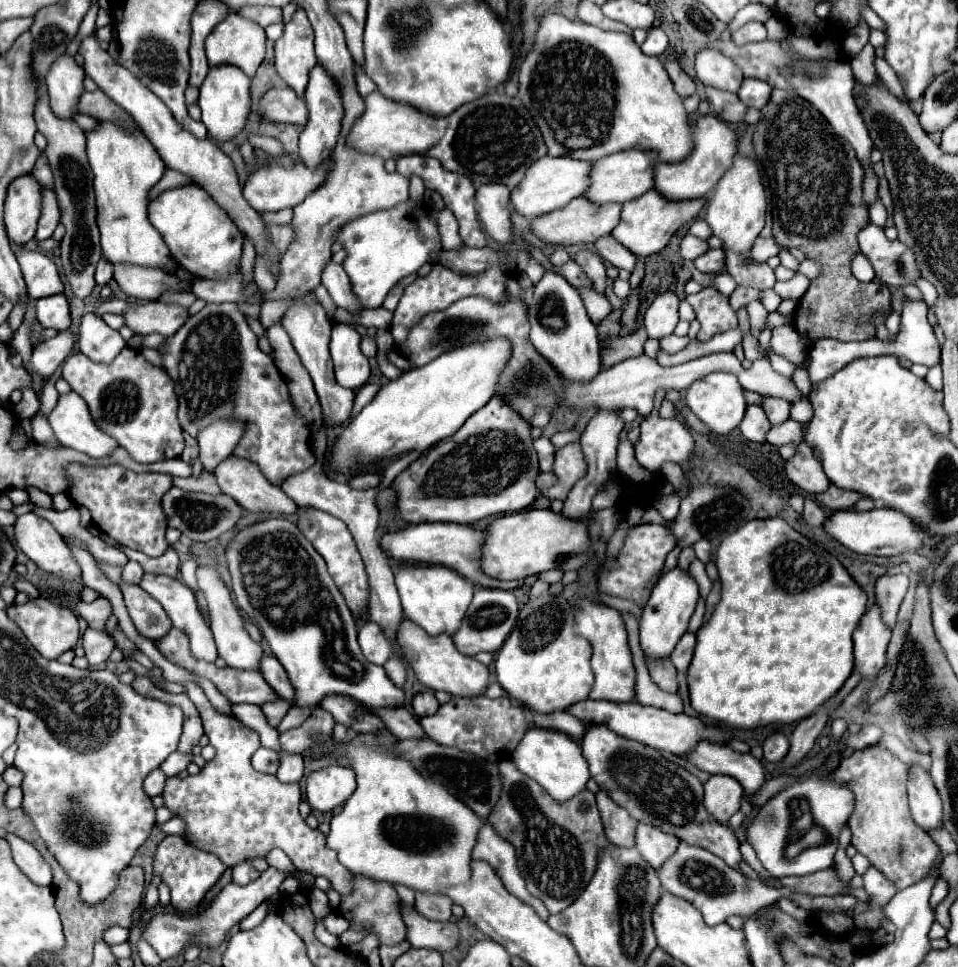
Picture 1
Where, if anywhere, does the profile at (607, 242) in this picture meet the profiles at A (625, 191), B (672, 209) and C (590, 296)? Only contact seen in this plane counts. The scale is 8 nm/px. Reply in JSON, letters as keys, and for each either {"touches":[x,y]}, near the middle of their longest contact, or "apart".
{"A":"apart","B":{"touches":[623,245]},"C":"apart"}

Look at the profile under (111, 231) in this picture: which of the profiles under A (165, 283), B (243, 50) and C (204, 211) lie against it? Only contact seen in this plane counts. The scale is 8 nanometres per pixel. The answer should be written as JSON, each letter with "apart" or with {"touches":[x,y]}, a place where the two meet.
{"A":{"touches":[138,265]},"B":"apart","C":{"touches":[161,236]}}

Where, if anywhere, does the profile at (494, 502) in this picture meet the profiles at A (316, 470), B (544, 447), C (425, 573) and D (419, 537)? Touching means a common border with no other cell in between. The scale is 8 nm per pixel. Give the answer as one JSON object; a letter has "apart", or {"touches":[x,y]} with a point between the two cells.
{"A":{"touches":[406,468]},"B":{"touches":[537,455]},"C":"apart","D":{"touches":[442,521]}}

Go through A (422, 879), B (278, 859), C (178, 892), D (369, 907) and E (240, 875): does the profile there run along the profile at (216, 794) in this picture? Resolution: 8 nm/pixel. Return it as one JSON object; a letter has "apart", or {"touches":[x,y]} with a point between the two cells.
{"A":{"touches":[337,857]},"B":{"touches":[286,855]},"C":{"touches":[204,851]},"D":{"touches":[352,888]},"E":{"touches":[241,861]}}

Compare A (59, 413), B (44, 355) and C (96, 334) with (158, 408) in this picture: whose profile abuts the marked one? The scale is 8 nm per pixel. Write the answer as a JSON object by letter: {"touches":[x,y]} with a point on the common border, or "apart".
{"A":{"touches":[94,420]},"B":{"touches":[66,358]},"C":{"touches":[97,361]}}

